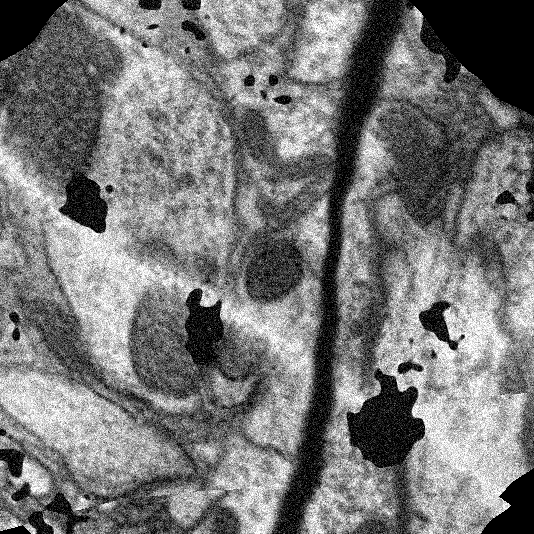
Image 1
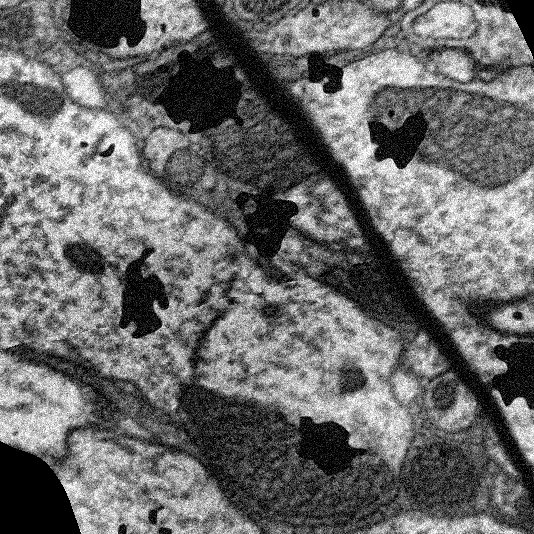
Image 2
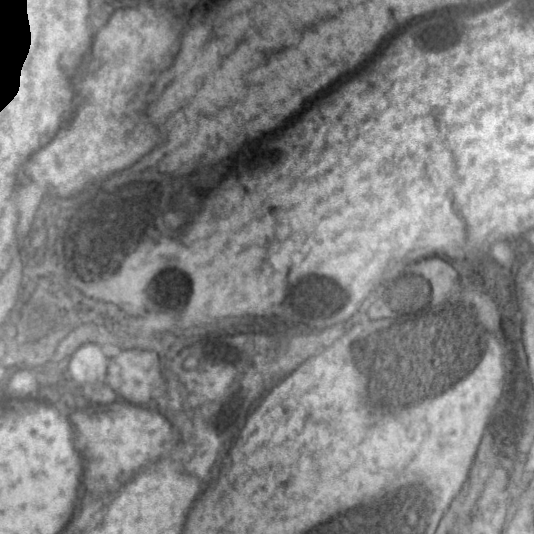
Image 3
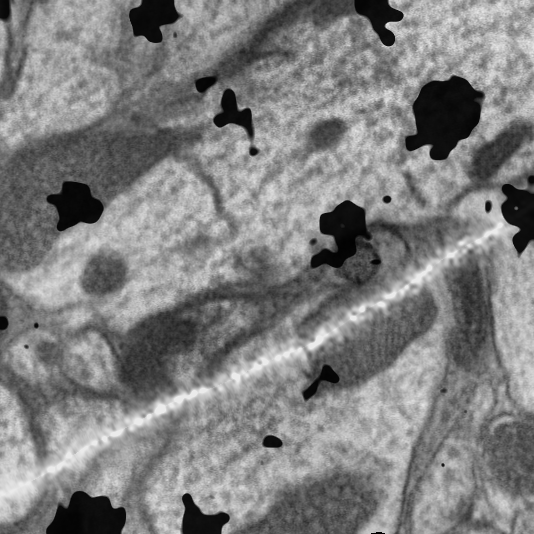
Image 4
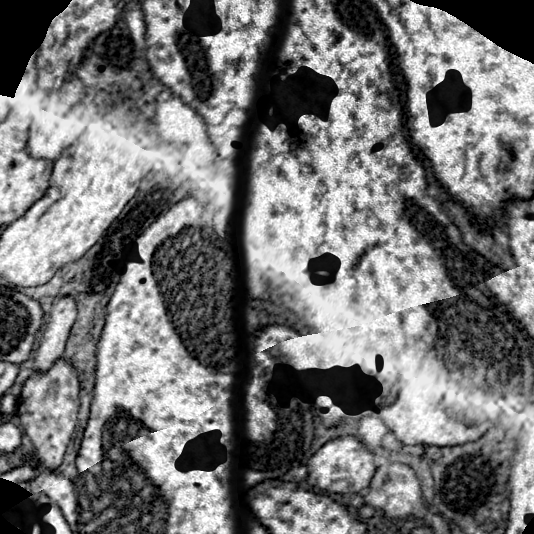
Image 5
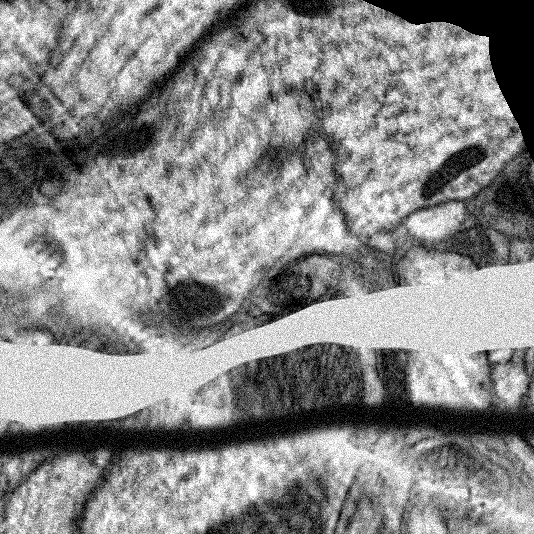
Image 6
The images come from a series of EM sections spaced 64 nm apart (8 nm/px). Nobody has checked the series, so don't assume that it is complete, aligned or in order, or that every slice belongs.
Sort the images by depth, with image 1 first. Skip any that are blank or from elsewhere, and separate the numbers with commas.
1, 3, 6, 5, 4, 2

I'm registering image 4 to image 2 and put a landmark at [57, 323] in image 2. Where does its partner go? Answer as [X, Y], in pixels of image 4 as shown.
[279, 83]

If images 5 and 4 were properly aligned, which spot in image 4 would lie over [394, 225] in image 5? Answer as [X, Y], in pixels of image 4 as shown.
[203, 155]

